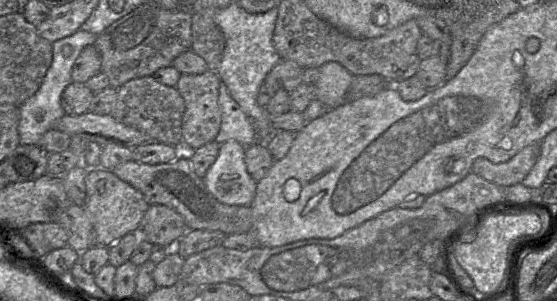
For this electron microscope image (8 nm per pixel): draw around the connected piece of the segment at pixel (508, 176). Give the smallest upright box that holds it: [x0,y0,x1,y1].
[471,143,540,187]

